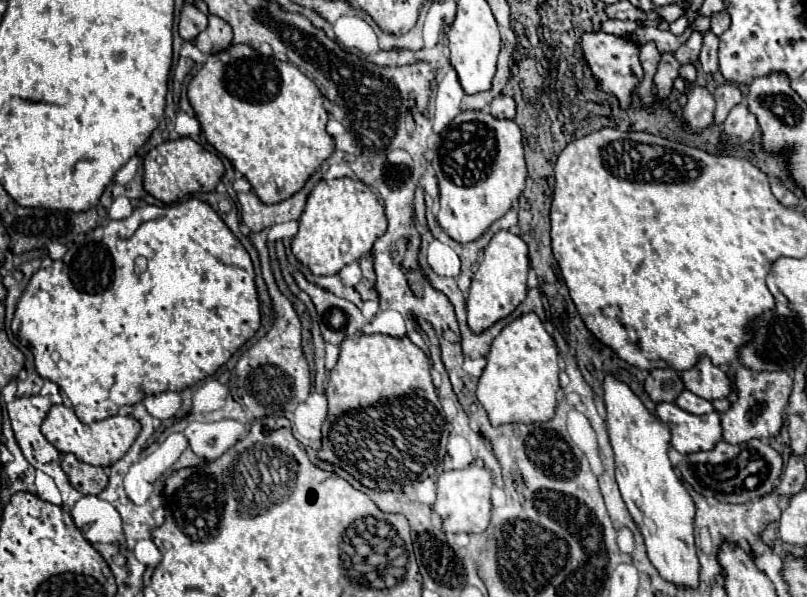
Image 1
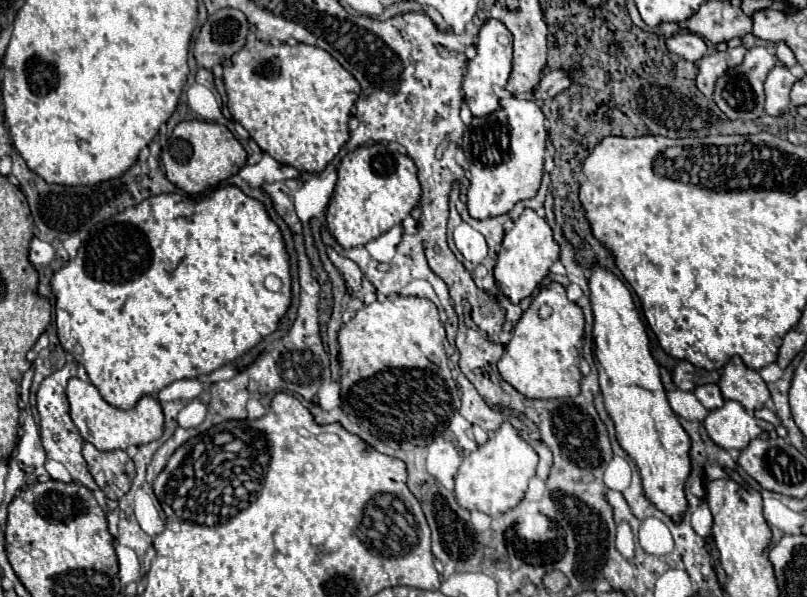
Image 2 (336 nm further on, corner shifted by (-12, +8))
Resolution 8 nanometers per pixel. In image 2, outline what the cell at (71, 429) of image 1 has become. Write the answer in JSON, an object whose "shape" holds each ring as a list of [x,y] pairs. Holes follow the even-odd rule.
{"shape":[[[72,378],[66,388],[66,396],[70,402],[70,418],[76,424],[80,436],[94,444],[98,450],[126,450],[128,446],[142,446],[152,440],[158,440],[164,430],[164,416],[160,402],[154,396],[144,396],[130,410],[120,410],[104,402],[98,390],[90,382],[82,382],[80,378]]]}

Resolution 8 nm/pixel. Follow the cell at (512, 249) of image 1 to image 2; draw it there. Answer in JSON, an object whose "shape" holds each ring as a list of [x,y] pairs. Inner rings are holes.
{"shape":[[[526,208],[522,212],[522,216],[514,222],[514,228],[510,232],[506,232],[506,236],[500,244],[500,250],[498,250],[494,278],[496,278],[496,284],[502,290],[502,294],[512,304],[518,304],[520,300],[528,298],[536,290],[536,286],[544,280],[550,266],[558,260],[558,252],[560,252],[560,248],[554,242],[552,230],[546,224],[546,220],[540,218],[534,210]]]}

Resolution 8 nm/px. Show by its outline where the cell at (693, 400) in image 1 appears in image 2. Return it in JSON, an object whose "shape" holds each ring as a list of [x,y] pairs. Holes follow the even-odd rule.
{"shape":[[[702,384],[694,390],[694,396],[702,402],[704,408],[708,410],[716,410],[724,404],[724,398],[720,394],[720,388],[716,384]]]}

